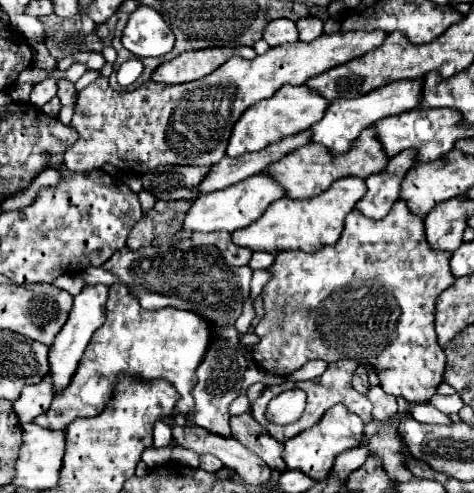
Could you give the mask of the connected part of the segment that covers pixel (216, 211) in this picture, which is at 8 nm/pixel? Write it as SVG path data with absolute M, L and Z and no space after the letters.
M265 174L249 176L249 180L243 180L241 184L233 184L233 188L225 188L221 192L209 192L209 196L199 196L191 204L191 208L183 220L183 230L185 232L195 232L195 230L201 230L201 232L215 232L215 230L235 232L235 230L247 228L257 218L261 218L261 214L265 212L265 208L271 202L275 202L283 196L285 196L285 190L277 182L273 182L273 178L269 178Z

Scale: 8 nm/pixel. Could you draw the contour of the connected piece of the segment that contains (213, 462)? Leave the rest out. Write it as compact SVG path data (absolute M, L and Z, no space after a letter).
M203 454L199 466L201 466L203 470L207 470L207 472L217 472L217 470L223 468L221 460L217 460L217 456L213 456L213 454Z

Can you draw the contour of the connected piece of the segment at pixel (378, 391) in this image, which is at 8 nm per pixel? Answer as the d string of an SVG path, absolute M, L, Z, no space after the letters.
M371 386L367 398L373 402L373 418L375 420L387 420L397 414L397 402L393 396L389 396L381 386Z

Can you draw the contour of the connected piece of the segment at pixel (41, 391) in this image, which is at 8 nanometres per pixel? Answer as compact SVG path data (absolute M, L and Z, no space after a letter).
M47 374L39 384L27 386L25 392L21 392L19 400L13 402L13 410L17 412L17 418L21 424L31 422L35 416L43 414L51 400L53 400L53 376Z

